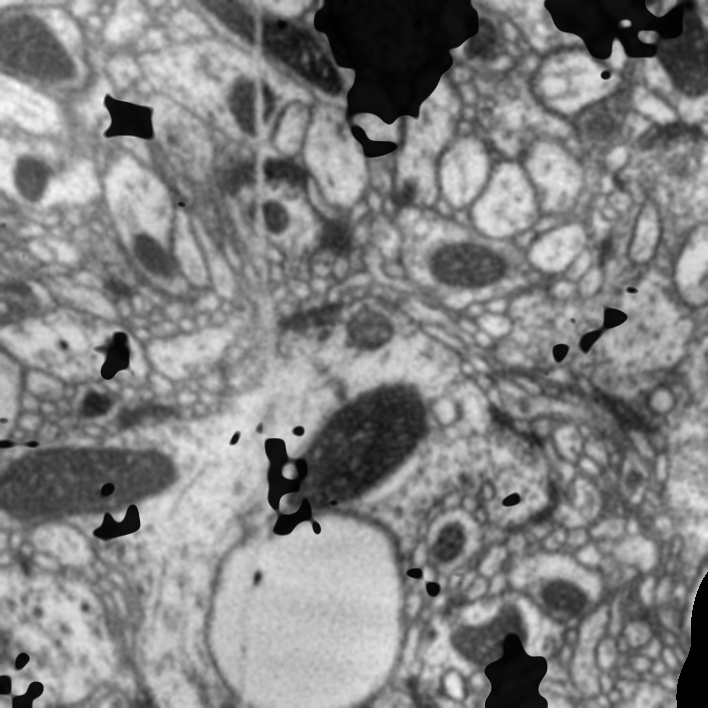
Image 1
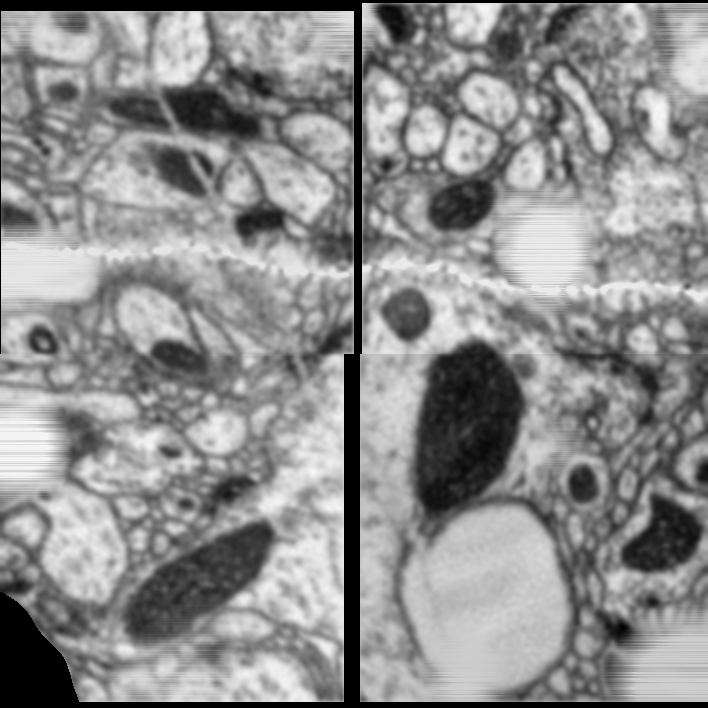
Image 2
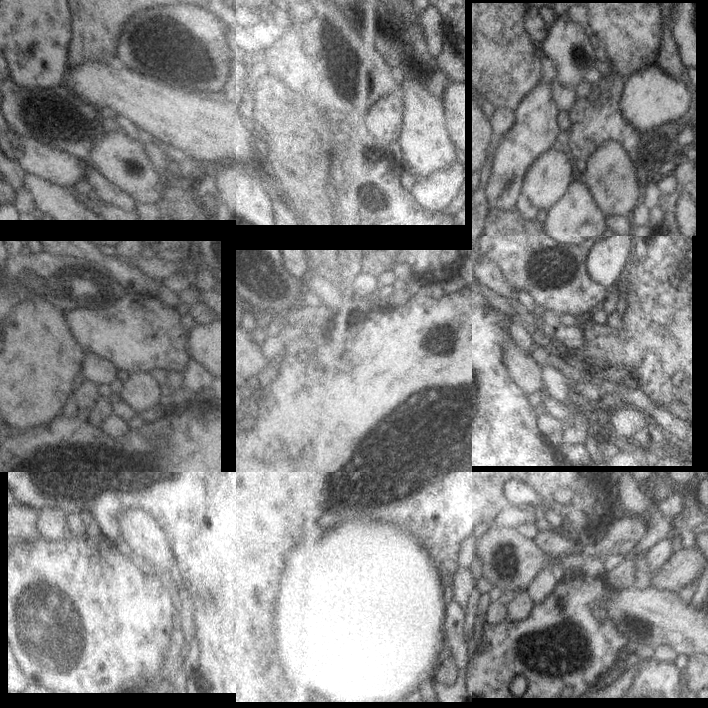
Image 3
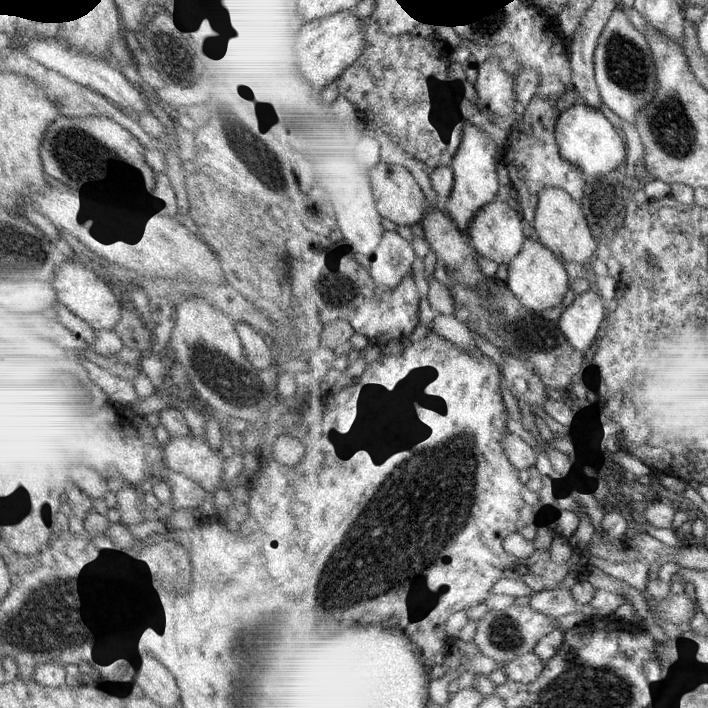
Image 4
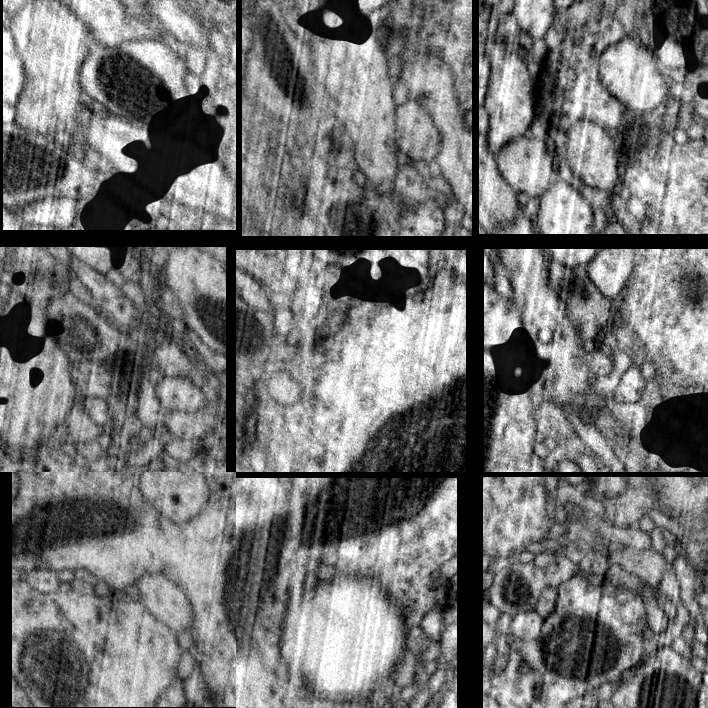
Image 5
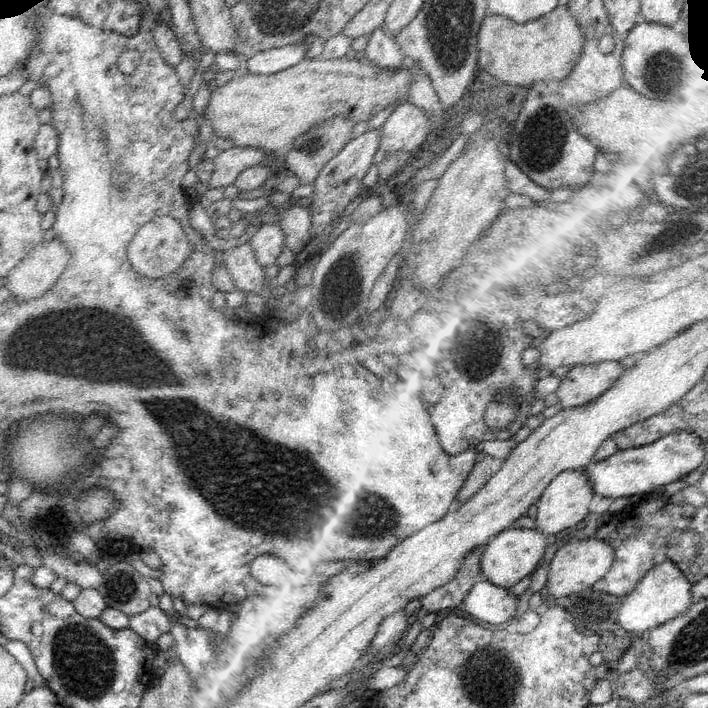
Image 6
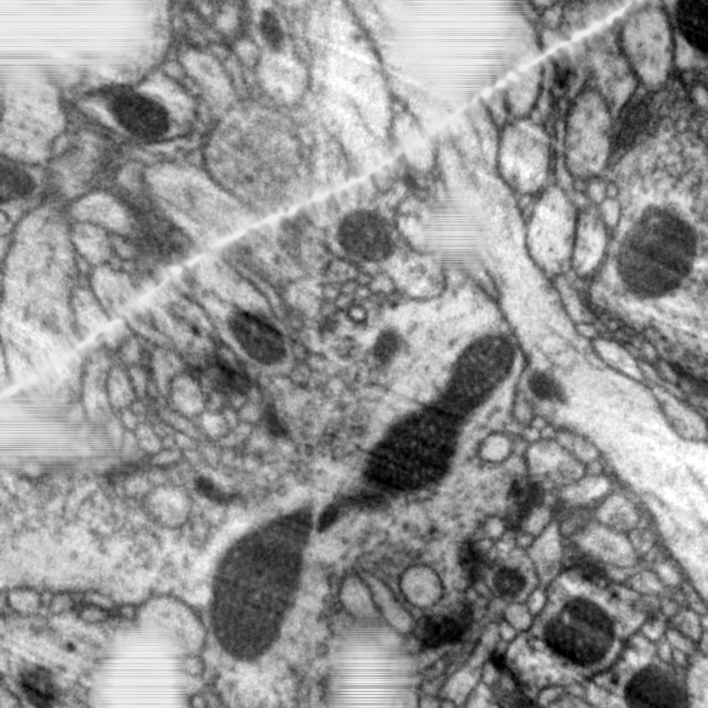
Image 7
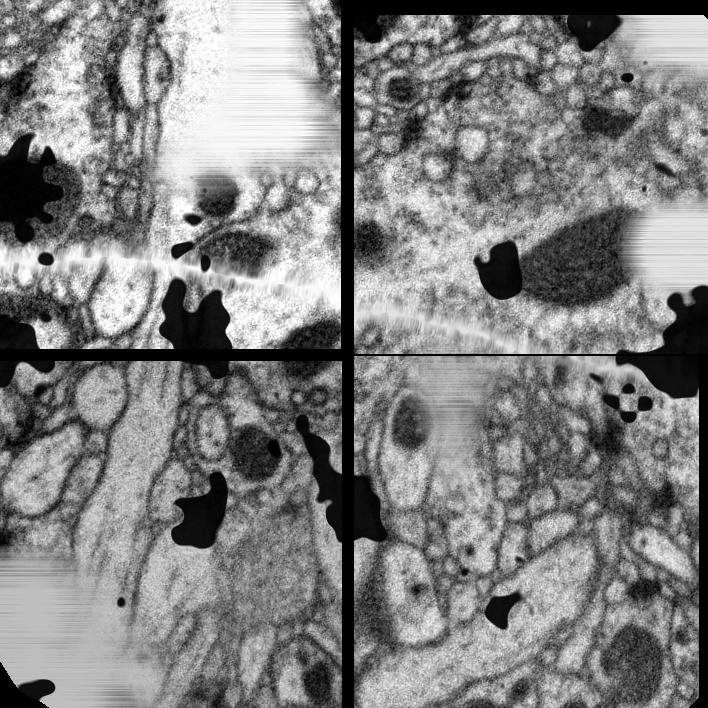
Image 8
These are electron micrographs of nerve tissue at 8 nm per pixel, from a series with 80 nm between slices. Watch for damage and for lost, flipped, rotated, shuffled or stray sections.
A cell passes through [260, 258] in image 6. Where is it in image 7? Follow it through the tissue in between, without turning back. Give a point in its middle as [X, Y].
[185, 394]

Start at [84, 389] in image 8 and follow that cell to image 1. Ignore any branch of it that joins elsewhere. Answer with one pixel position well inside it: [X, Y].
[465, 170]

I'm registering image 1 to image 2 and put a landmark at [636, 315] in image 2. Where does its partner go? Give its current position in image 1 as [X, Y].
[571, 421]

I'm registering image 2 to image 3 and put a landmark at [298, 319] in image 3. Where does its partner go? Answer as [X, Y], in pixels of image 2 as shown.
[252, 381]

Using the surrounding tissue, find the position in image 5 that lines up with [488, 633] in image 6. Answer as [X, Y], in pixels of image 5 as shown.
[641, 271]

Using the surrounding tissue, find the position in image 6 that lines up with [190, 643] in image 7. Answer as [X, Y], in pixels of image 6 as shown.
[12, 300]

